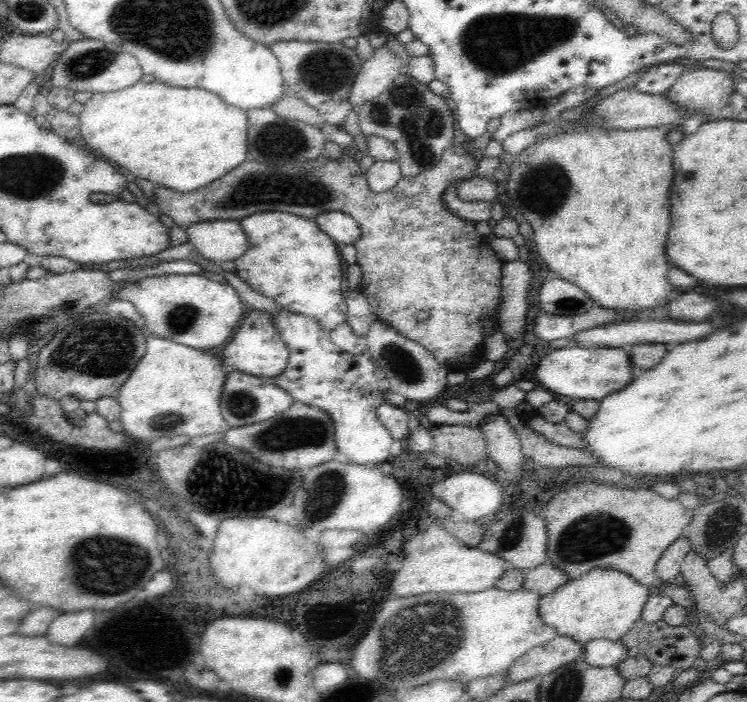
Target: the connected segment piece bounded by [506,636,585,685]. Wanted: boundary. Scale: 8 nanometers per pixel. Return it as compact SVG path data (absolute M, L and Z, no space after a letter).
M557 636L545 646L534 648L517 658L506 673L507 684L516 684L552 673L561 668L560 666L581 658L584 650L585 644L582 642L576 642L566 636Z

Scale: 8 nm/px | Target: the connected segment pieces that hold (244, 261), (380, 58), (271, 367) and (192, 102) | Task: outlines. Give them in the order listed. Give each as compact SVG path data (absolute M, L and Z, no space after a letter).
M260 212L242 218L239 222L244 233L248 235L248 250L234 260L236 264L234 272L247 285L260 295L278 303L284 311L292 311L316 319L326 332L330 333L334 327L340 326L340 323L347 320L345 294L340 287L343 259L340 258L341 253L338 252L336 243L320 230L316 221L296 214L284 214L284 212Z
M384 45L374 49L368 60L363 61L350 88L348 101L353 108L376 98L394 83L400 75L396 67L397 60L396 54Z
M253 309L246 318L241 320L238 330L233 333L232 340L226 344L222 362L226 367L234 370L270 379L283 371L283 368L287 365L288 357L288 347L280 338L275 322L271 318L271 313Z
M138 81L122 90L94 93L83 105L84 110L79 114L79 136L90 151L118 168L122 166L130 170L136 178L176 193L190 193L207 186L246 160L247 111L230 106L208 90L174 88L158 81Z

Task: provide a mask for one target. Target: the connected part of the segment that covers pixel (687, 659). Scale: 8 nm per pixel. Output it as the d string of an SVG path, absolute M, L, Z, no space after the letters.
M642 619L637 620L621 640L628 648L626 657L642 657L648 659L652 665L672 666L678 672L692 668L704 648L699 636L692 632L691 628L684 625L670 626L663 620L657 620L652 624L646 624Z

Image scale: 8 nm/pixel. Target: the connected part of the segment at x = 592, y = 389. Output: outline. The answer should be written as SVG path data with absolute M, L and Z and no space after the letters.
M570 346L544 355L534 368L534 378L538 386L552 393L601 401L607 394L623 389L633 379L633 370L628 349Z

